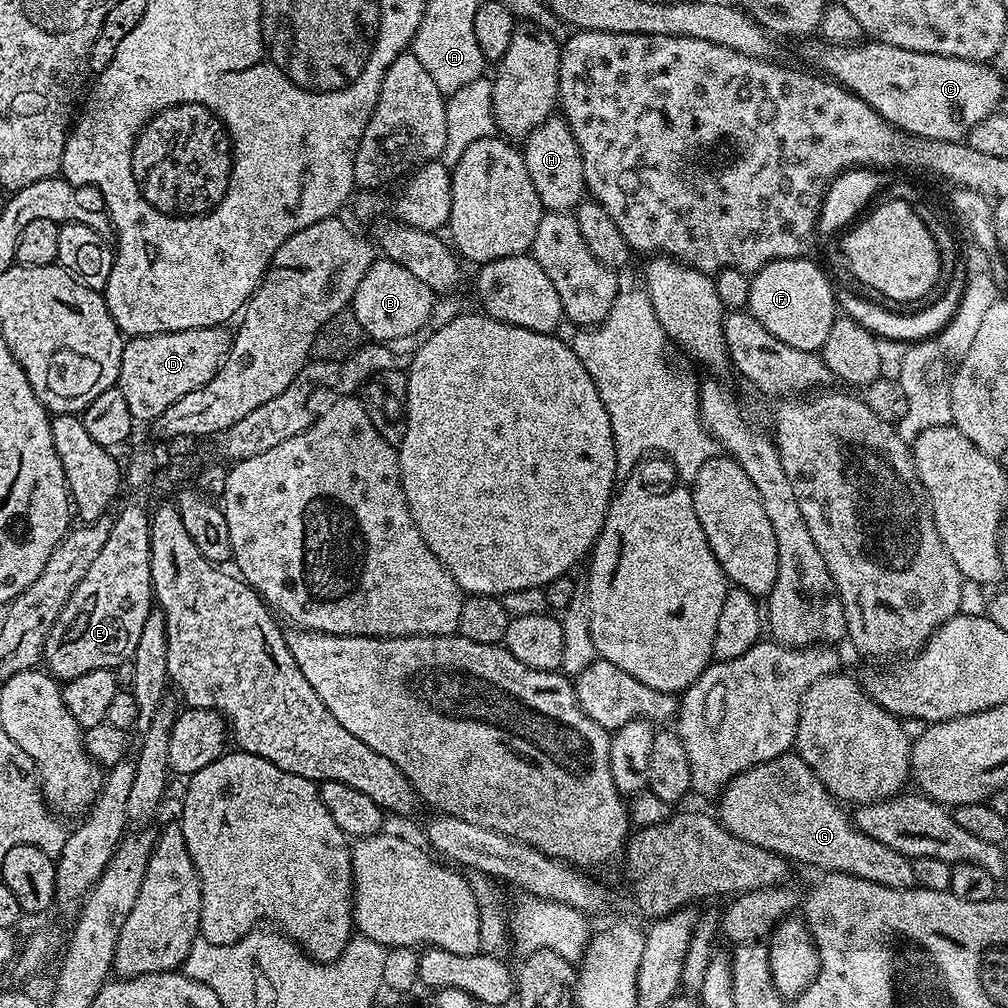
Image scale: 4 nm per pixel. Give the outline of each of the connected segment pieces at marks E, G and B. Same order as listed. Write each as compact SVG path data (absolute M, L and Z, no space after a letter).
M152 443L156 444L142 445L126 464L126 484L132 487L129 504L117 514L116 521L111 521L108 541L90 570L86 570L86 578L78 582L66 606L62 606L44 643L43 663L57 681L73 680L78 674L90 674L90 670L114 670L120 663L131 660L142 626L146 626L146 618L154 610L148 537L150 512L147 507L144 509L144 487L164 463L169 463L170 457L163 443Z
M795 751L739 772L720 793L718 803L718 819L731 836L777 852L789 862L813 864L825 868L828 874L844 872L887 888L911 888L916 884L912 860L858 830L849 813L847 816L840 809L843 807L836 797L828 793Z
M376 258L373 259L370 270L366 270L366 278L358 282L350 310L358 318L365 337L372 339L373 336L376 340L387 342L425 331L436 301L437 297L430 286L425 286L416 275L410 274L406 266L398 266L398 262L387 258Z

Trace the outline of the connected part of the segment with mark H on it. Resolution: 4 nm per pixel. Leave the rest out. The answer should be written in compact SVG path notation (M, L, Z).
M549 118L537 126L523 141L522 155L526 162L526 174L530 174L530 182L534 182L541 209L571 213L585 199L582 158L572 131L563 118Z

